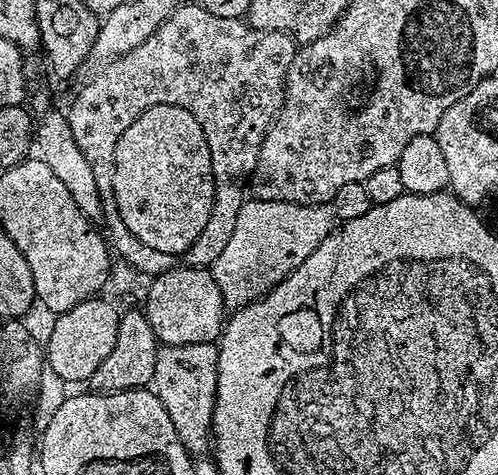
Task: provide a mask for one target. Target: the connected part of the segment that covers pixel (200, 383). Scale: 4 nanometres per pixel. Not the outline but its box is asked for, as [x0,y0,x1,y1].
[150,344,219,458]

